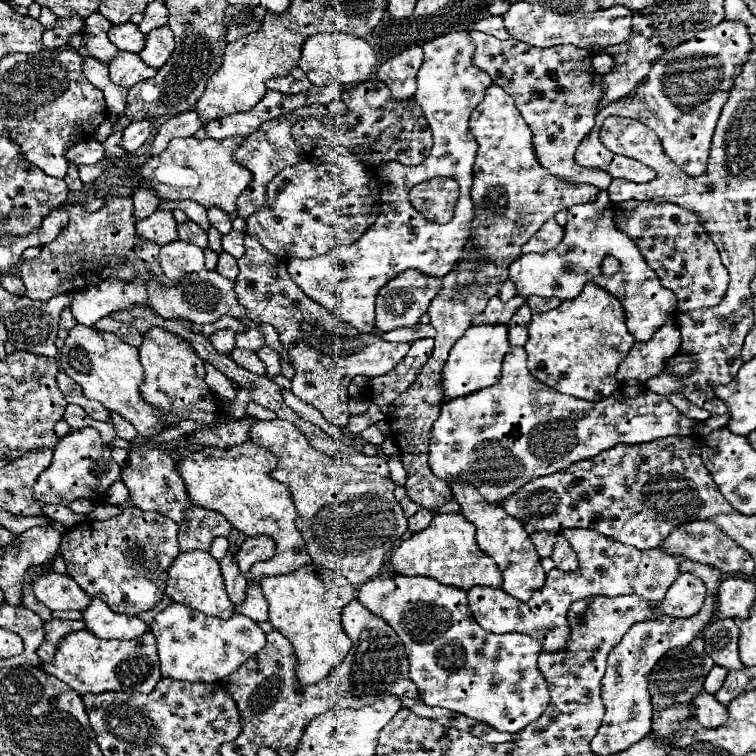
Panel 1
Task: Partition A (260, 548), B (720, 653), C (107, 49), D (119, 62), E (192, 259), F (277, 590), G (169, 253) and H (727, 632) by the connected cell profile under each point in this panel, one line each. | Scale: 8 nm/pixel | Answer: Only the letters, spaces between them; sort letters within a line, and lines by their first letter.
A
B H
C
D
E G
F

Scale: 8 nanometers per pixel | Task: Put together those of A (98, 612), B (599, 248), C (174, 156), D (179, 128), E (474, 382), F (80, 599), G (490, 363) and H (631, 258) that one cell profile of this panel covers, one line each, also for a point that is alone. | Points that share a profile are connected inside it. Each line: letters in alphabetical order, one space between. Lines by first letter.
A
B H
C
D
E G
F

